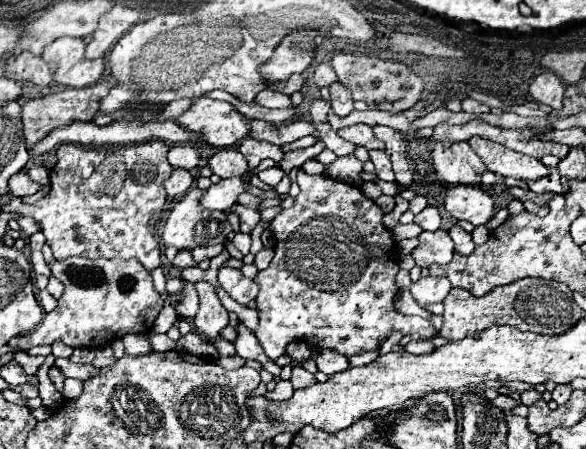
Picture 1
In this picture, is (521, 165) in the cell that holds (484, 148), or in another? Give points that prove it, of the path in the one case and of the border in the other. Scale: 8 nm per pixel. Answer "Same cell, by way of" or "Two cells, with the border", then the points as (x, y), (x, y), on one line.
Same cell, by way of (497, 164)

